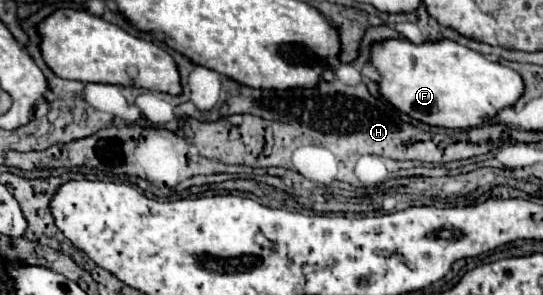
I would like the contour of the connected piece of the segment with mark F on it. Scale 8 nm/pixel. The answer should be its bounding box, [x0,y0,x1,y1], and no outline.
[370,39,524,129]

